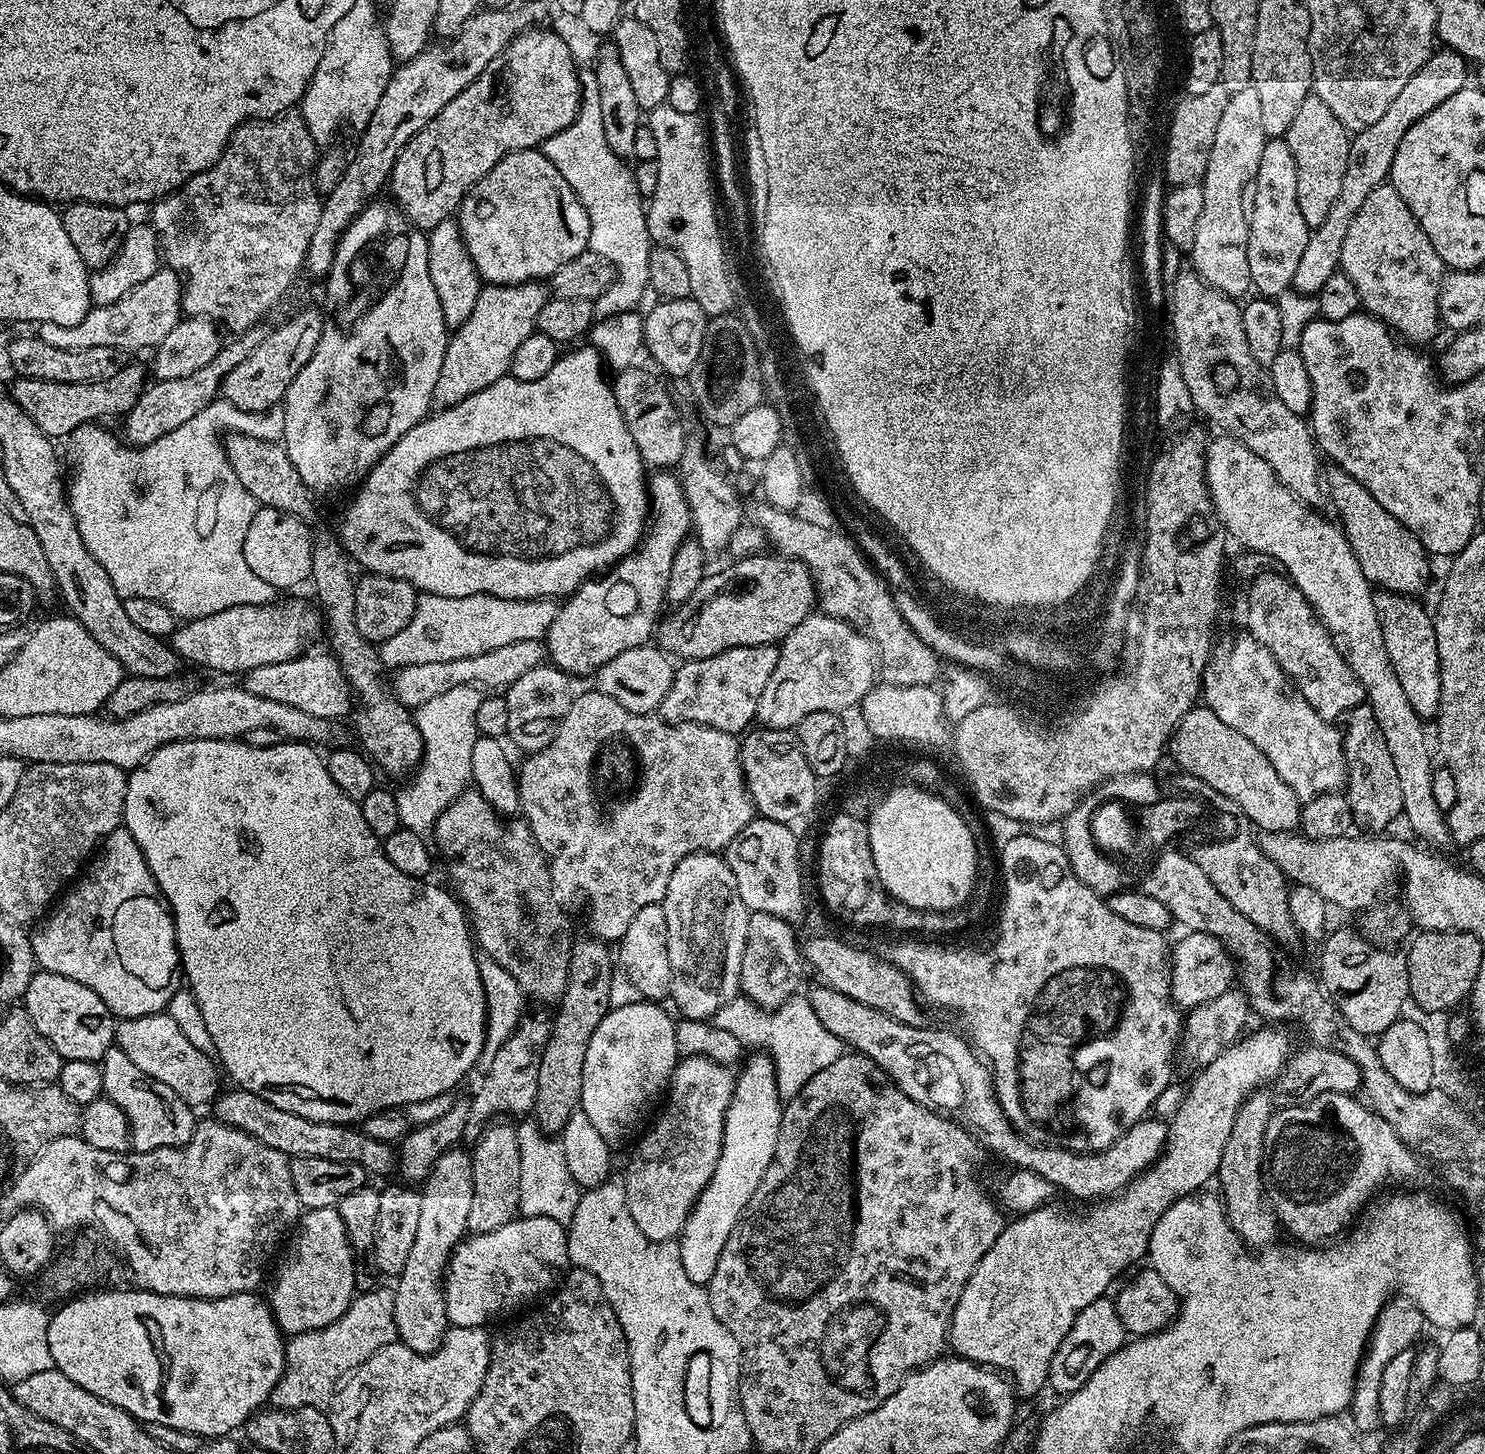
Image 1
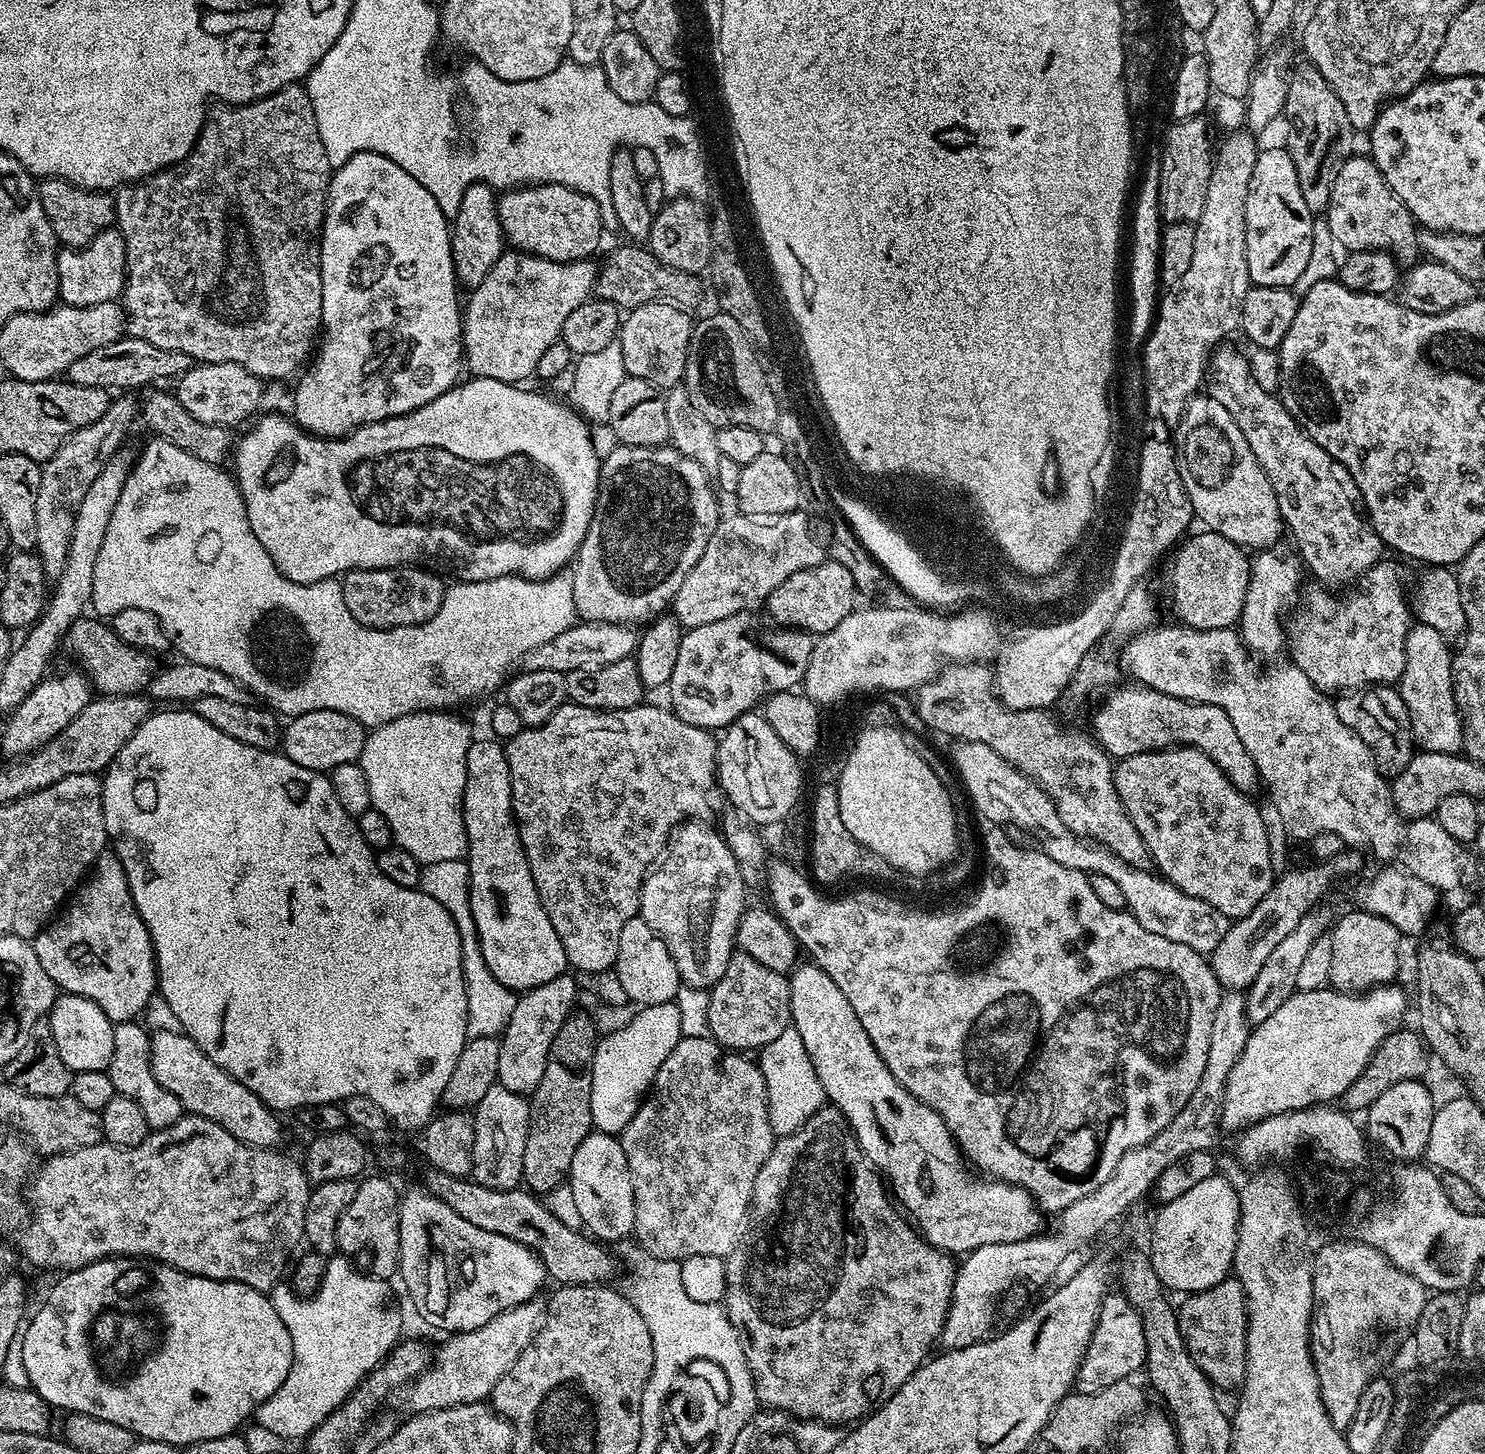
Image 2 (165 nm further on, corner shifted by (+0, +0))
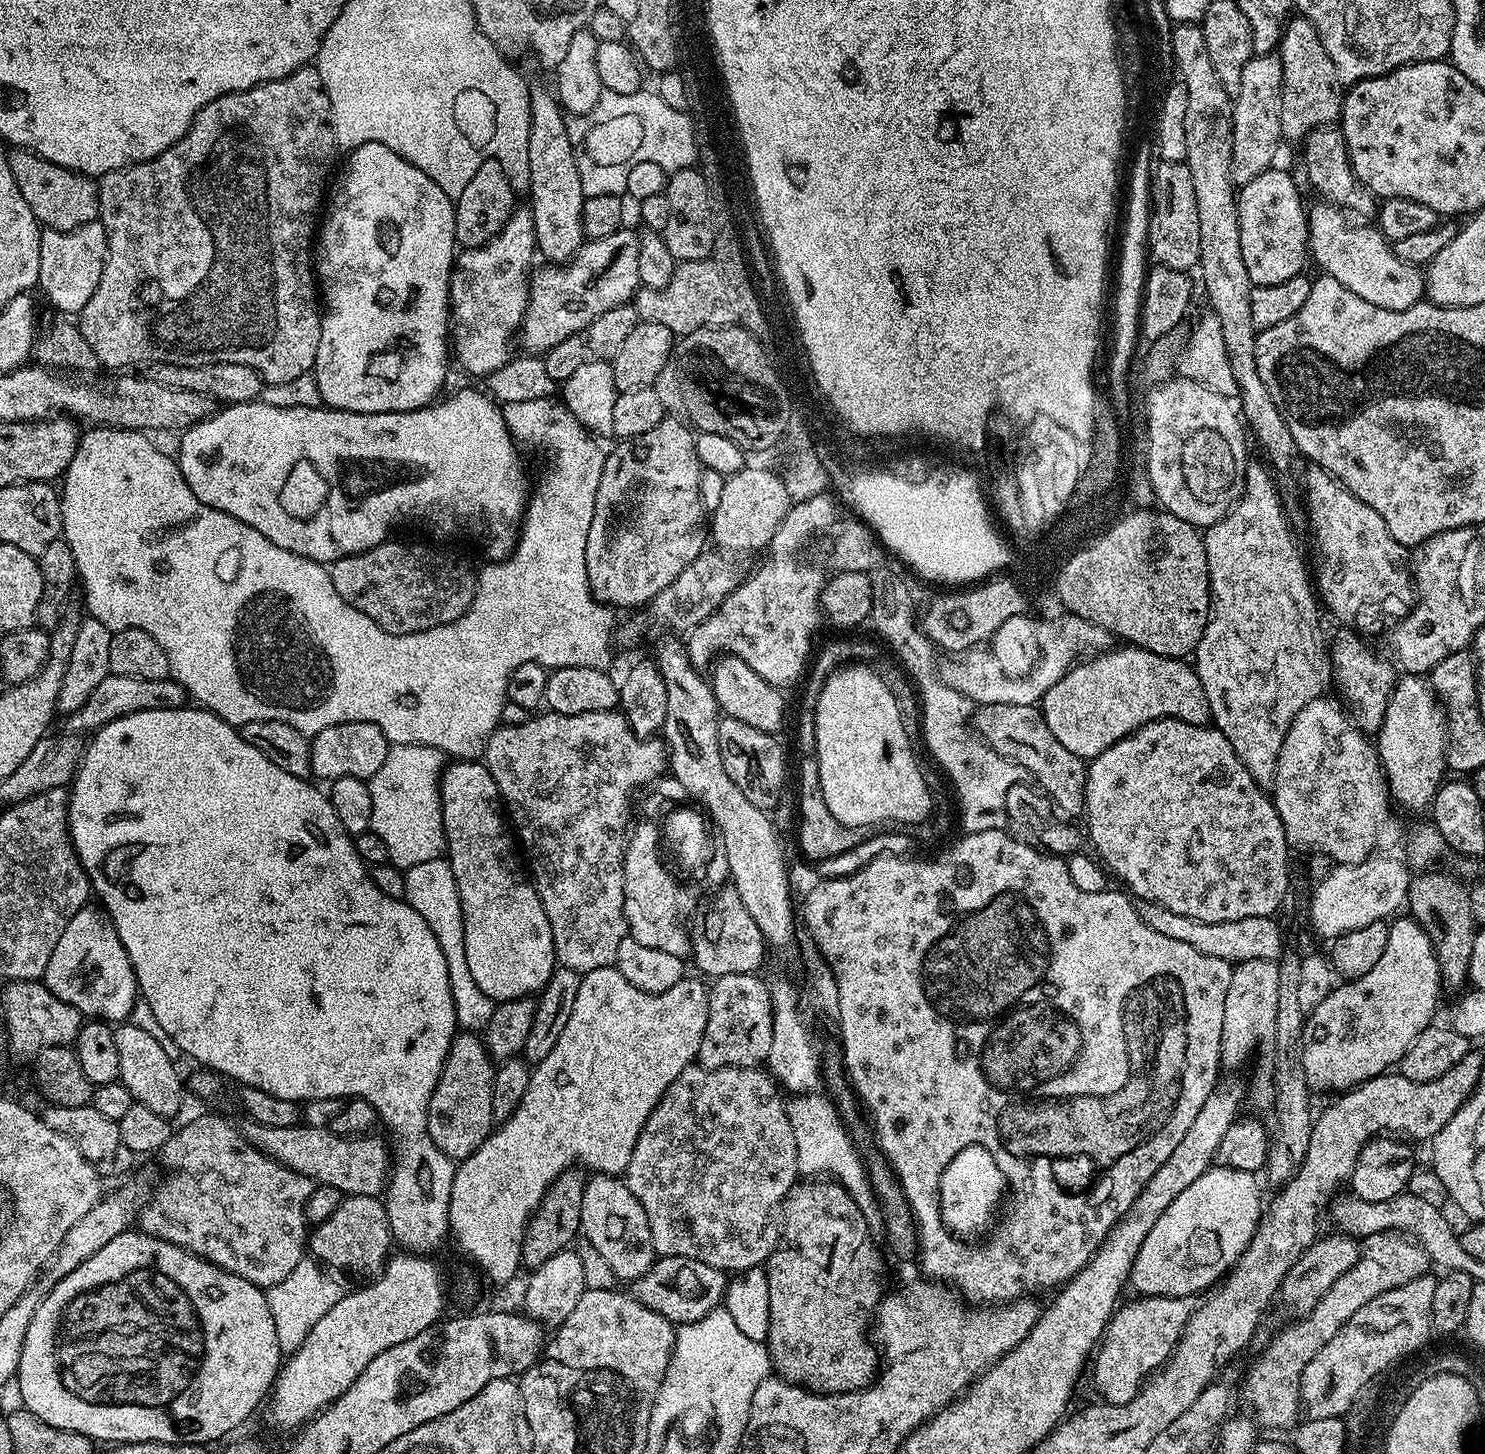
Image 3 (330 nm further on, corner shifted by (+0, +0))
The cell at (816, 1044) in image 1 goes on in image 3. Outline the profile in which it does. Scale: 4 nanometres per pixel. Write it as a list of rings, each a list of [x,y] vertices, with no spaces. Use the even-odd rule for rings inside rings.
[[[796,1094],[791,1099],[787,1101],[786,1107],[790,1130],[794,1130],[794,1150],[798,1154],[797,1173],[804,1178],[831,1178],[840,1184],[860,1207],[860,1213],[863,1214],[869,1229],[879,1229],[882,1212],[868,1183],[866,1166],[860,1162],[860,1156],[840,1121],[842,1118],[835,1103],[824,1094]]]

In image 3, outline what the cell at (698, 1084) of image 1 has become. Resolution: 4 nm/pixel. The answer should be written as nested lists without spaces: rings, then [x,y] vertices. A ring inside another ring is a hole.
[[[699,1063],[693,1064],[668,1087],[666,1094],[654,1106],[654,1110],[642,1132],[638,1134],[638,1142],[634,1142],[634,1152],[630,1154],[630,1162],[626,1173],[629,1190],[642,1202],[642,1210],[646,1210],[646,1218],[650,1222],[650,1238],[652,1250],[657,1257],[677,1256],[678,1258],[694,1258],[698,1262],[706,1262],[706,1266],[721,1268],[729,1274],[739,1274],[747,1268],[761,1267],[767,1261],[778,1243],[778,1224],[772,1221],[772,1211],[781,1207],[782,1201],[789,1190],[798,1183],[798,1154],[794,1150],[794,1130],[790,1130],[790,1118],[785,1097],[775,1079],[767,1071],[760,1068],[719,1068],[710,1070],[701,1068]]]

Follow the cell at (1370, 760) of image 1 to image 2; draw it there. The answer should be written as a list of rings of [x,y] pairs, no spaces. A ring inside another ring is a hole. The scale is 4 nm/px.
[[[1374,684],[1366,688],[1349,690],[1337,695],[1334,703],[1338,718],[1342,718],[1342,722],[1350,726],[1350,730],[1354,730],[1354,734],[1358,734],[1362,742],[1366,742],[1366,746],[1376,759],[1377,770],[1385,778],[1394,778],[1402,774],[1402,770],[1406,770],[1410,758],[1414,755],[1414,741],[1406,702],[1402,702],[1395,687]]]

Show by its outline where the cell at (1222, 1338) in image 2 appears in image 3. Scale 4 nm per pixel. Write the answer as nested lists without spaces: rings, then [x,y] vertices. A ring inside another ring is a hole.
[[[1379,1232],[1367,1237],[1363,1241],[1358,1262],[1354,1262],[1354,1266],[1350,1266],[1350,1270],[1346,1270],[1346,1274],[1342,1274],[1330,1290],[1326,1290],[1309,1316],[1297,1319],[1289,1328],[1282,1329],[1245,1374],[1244,1396],[1253,1408],[1251,1411],[1255,1419],[1261,1425],[1291,1425],[1297,1419],[1295,1408],[1300,1404],[1300,1379],[1310,1358],[1314,1358],[1314,1354],[1318,1354],[1318,1350],[1322,1350],[1322,1346],[1326,1346],[1326,1342],[1330,1342],[1330,1338],[1334,1338],[1339,1328],[1366,1302],[1395,1287],[1404,1286],[1427,1273],[1429,1268],[1428,1255],[1415,1239],[1398,1232]]]

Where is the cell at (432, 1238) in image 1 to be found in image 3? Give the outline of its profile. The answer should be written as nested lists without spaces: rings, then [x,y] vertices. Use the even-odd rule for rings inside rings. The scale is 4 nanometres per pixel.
[[[461,1031],[452,1037],[452,1045],[446,1054],[446,1062],[440,1071],[438,1082],[432,1091],[428,1107],[428,1133],[453,1162],[470,1158],[482,1142],[494,1130],[492,1114],[492,1074],[494,1061],[484,1049],[484,1041],[477,1033]]]

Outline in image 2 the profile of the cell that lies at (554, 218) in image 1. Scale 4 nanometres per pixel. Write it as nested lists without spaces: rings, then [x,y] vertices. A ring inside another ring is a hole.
[[[533,184],[505,191],[498,200],[504,239],[513,249],[554,262],[595,257],[600,235],[606,232],[594,198],[561,184]]]

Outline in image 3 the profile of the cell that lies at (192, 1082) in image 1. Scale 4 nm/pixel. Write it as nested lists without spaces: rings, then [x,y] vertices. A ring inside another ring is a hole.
[[[303,1122],[294,1126],[262,1126],[245,1123],[242,1131],[247,1140],[271,1160],[310,1178],[316,1184],[334,1186],[344,1196],[380,1196],[390,1175],[390,1148],[376,1137],[339,1136],[329,1128],[311,1128]]]

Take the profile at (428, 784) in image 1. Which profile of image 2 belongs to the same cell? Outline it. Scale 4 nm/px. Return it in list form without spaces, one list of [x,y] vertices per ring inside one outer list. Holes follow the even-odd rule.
[[[455,711],[415,712],[380,724],[364,737],[359,758],[370,785],[372,807],[386,818],[395,847],[414,854],[420,865],[454,862],[468,855],[464,825],[466,754],[474,733]]]

